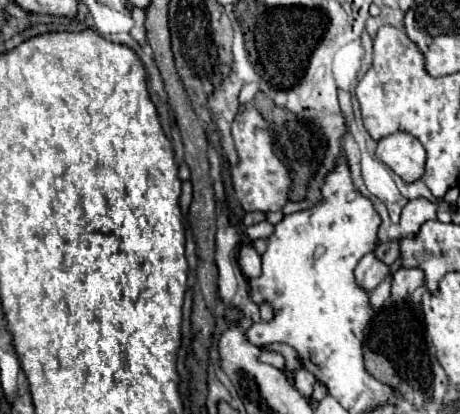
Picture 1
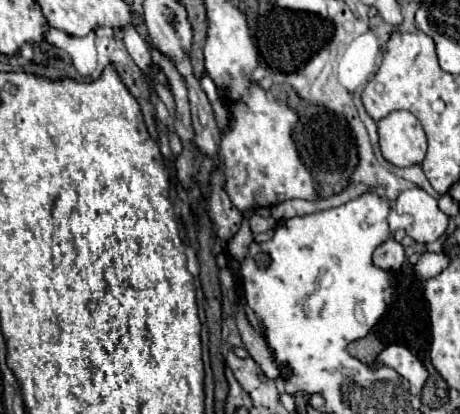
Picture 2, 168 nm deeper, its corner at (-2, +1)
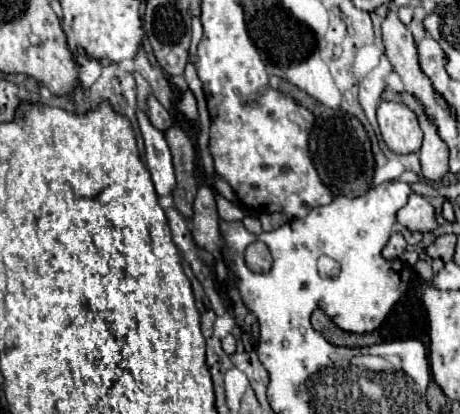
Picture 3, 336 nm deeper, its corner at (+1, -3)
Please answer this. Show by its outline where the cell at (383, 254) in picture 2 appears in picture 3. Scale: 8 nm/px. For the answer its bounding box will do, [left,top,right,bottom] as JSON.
[383,234,407,260]

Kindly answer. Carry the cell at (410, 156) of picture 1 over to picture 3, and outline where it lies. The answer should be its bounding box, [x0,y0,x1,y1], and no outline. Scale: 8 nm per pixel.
[377,102,423,154]

